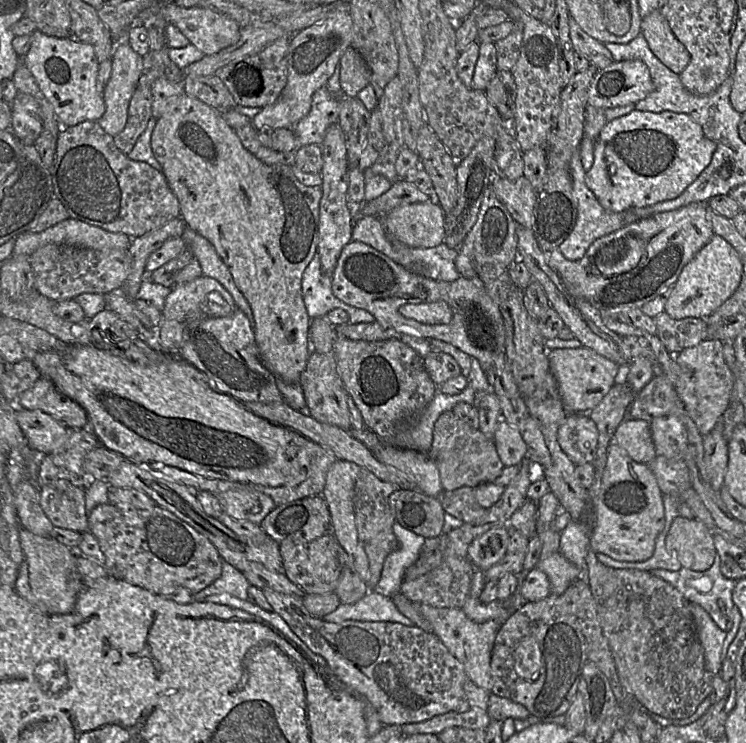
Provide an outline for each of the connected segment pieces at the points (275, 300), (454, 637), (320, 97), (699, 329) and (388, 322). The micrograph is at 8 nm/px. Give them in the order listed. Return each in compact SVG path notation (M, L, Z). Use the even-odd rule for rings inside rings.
M186 93L173 100L172 105L157 118L151 136L151 149L155 159L161 165L161 172L164 174L170 189L178 199L180 218L185 223L185 226L196 231L212 243L217 254L229 268L236 286L247 300L251 311L249 319L253 326L256 344L264 366L274 374L275 379L280 377L288 383L298 384L300 376L306 368L308 358L313 351L309 343L311 317L306 310L303 300L302 277L306 267L317 253L320 237L320 202L322 196L320 187L302 184L296 178L290 165L268 165L261 162L243 147L234 129L223 120L220 113Z
M424 603L417 605L421 615L433 627L435 633L448 648L449 652L463 665L468 680L475 685L491 691L491 655L497 631L501 623L489 620L477 623L469 619L462 608L439 608Z
M327 87L318 89L309 113L294 128L299 144L321 144L330 126L337 122L340 106L340 100L334 98Z
M662 312L653 320L657 328L656 336L672 354L694 347L708 338L708 325L705 319L674 319Z
M352 240L342 250L337 265L331 276L331 288L336 298L347 305L364 309L371 313L375 321L385 328L392 328L400 333L409 334L428 340L440 340L449 343L464 353L479 360L484 372L490 368L502 368L505 364L505 349L509 331L500 306L488 295L483 283L477 278L437 281L417 273L410 272L402 265L382 252L358 241ZM423 302L446 302L453 311L452 320L448 324L423 324L402 316L400 307L407 304L417 305Z

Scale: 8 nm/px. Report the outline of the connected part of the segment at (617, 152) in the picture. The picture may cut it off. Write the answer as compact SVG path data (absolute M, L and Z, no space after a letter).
M637 111L608 122L594 146L594 162L585 174L585 183L599 203L610 212L646 207L678 197L710 164L717 143L704 135L700 124L689 115L672 111Z

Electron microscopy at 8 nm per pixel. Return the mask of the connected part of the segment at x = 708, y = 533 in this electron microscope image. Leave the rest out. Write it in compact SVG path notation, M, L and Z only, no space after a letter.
M676 517L665 540L667 550L681 565L694 571L706 571L718 556L714 532L702 521Z

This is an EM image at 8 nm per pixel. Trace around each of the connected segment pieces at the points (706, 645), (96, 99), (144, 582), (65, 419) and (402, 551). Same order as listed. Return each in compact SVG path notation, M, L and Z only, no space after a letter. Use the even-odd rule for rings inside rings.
M691 603L698 639L704 649L706 669L716 675L722 673L722 651L726 631L722 630L701 606Z
M39 30L31 34L29 51L19 56L64 126L98 121L105 113L103 90L98 89L99 62L92 45L79 40L48 36Z
M99 504L88 512L88 531L98 540L109 575L154 594L167 595L178 587L196 594L222 573L223 559L211 541L159 505L137 509Z
M46 377L22 392L16 400L16 408L41 410L69 429L88 427L88 413L83 406L63 395Z
M394 521L393 534L397 548L385 558L381 578L373 591L391 597L400 591L406 570L420 557L426 538L404 528Z

